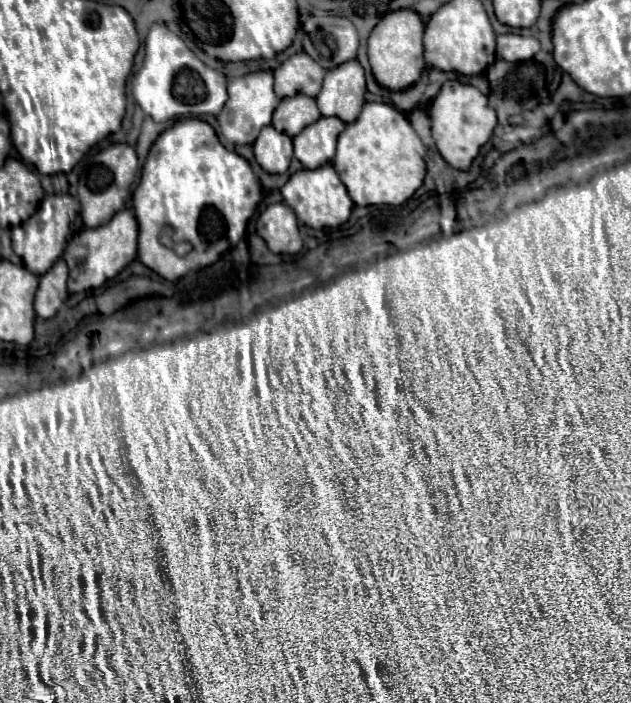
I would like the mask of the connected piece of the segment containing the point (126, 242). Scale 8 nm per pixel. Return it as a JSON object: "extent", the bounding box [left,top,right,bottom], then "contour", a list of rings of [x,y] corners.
{"extent":[82,209,138,290],"contour":[[[124,209],[118,211],[106,225],[96,228],[83,229],[82,239],[86,243],[88,249],[88,257],[86,257],[86,269],[88,271],[88,281],[92,283],[92,287],[87,290],[93,290],[101,287],[105,282],[113,279],[136,257],[136,239],[138,239],[138,225],[136,219],[132,215],[132,211]]]}

